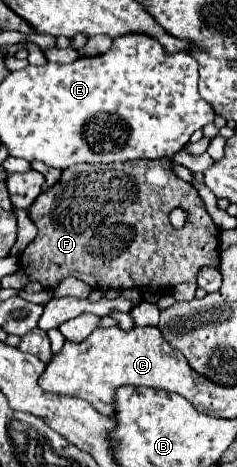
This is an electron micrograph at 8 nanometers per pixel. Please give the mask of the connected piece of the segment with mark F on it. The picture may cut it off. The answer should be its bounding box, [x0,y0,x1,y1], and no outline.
[20,160,220,292]

